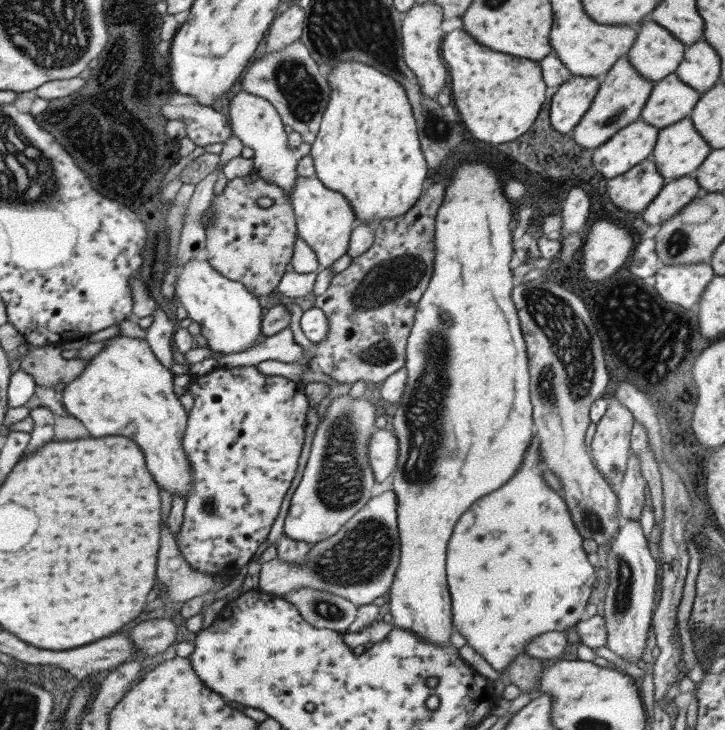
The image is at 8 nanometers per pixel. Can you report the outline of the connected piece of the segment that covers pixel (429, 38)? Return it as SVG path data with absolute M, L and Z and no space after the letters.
M425 1L414 3L409 10L406 10L400 24L402 60L405 66L413 72L421 94L427 96L429 100L436 101L435 94L441 90L441 86L445 84L445 78L447 78L447 72L443 74L446 66L443 66L442 58L439 58L439 47L444 36L444 32L439 28L441 20L441 7L433 1Z

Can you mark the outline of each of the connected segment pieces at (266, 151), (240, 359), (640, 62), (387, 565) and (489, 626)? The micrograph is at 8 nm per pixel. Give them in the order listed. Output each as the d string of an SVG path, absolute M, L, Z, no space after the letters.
M239 92L233 96L229 102L229 123L231 133L237 137L245 147L251 148L254 152L252 156L253 168L256 173L268 183L276 184L284 190L285 198L291 200L292 188L296 179L295 165L299 158L308 157L311 144L300 143L296 148L287 147L287 136L284 125L280 121L275 107L271 106L267 100Z
M288 326L282 328L273 336L267 336L265 341L258 346L252 346L247 350L243 350L243 352L235 352L235 354L219 357L217 364L219 368L256 366L264 360L276 360L280 363L298 362L304 367L306 364L302 348L293 340L292 331Z
M643 22L636 30L637 40L625 54L635 73L651 83L671 75L683 59L685 46L655 22Z
M382 491L370 499L343 526L305 553L303 563L285 563L279 557L263 562L257 588L263 593L282 596L307 587L343 597L355 608L372 604L390 589L399 562L400 545L396 527L396 496Z
M533 434L529 446L527 446L527 452L523 456L523 464L521 464L519 472L515 472L515 476L511 480L507 480L507 484L503 484L503 488L498 488L495 492L487 493L483 498L479 498L459 516L455 521L446 546L445 575L448 593L450 594L452 627L464 637L466 644L473 648L496 671L504 670L510 660L521 653L534 636L551 631L563 632L572 628L581 618L581 614L588 604L590 592L594 590L591 584L595 579L595 568L585 560L586 553L581 550L582 536L577 534L577 530L571 522L565 501L557 496L549 486L545 486L539 464L542 464L540 450Z

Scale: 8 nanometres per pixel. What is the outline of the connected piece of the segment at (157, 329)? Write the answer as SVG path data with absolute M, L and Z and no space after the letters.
M156 309L151 314L153 317L150 326L146 329L144 340L151 349L152 355L167 369L172 365L171 339L175 326L169 318L161 311Z

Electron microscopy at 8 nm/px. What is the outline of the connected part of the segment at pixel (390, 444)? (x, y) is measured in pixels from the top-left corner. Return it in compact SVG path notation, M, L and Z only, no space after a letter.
M375 429L368 440L366 455L375 484L387 480L396 465L398 444L393 432Z

